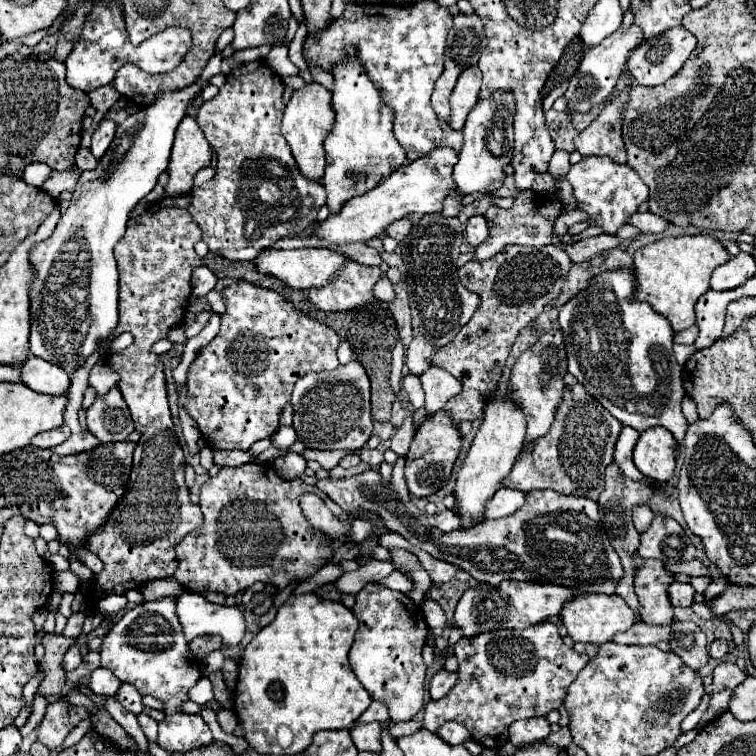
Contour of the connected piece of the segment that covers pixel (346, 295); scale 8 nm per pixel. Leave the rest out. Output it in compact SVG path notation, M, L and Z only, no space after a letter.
M348 262L348 266L340 272L338 282L324 288L310 288L308 298L324 312L350 312L376 300L374 286L380 278L382 272L378 266Z

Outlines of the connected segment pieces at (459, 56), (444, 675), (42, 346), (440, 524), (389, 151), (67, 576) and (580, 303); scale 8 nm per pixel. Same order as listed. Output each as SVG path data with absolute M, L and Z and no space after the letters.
M458 14L454 16L454 26L448 34L448 40L446 40L446 52L444 52L444 58L446 58L446 64L444 64L444 72L442 76L436 80L436 88L434 88L434 94L432 94L432 108L434 112L438 114L438 118L442 122L448 124L448 118L450 118L450 94L454 90L454 84L460 76L460 72L472 64L478 62L480 58L480 50L484 50L484 26L480 22L480 18L476 14Z
M446 668L438 670L438 672L434 674L432 682L430 682L430 696L432 696L434 700L444 698L444 696L452 690L452 686L454 686L456 682L458 682L458 674L456 674L456 672L450 672L450 670L446 670Z
M196 84L186 90L162 92L156 102L140 112L128 116L116 130L112 146L100 158L94 170L80 170L78 184L74 188L68 210L62 214L54 234L32 250L32 266L38 278L32 286L32 334L30 352L46 362L60 366L64 372L74 374L84 366L86 358L108 340L118 326L118 264L114 260L114 246L124 236L130 212L134 206L157 185L158 176L168 168L174 132L186 114L190 100L200 92Z
M444 510L444 512L436 514L436 528L442 532L452 532L452 530L460 528L460 522L456 522L456 516L452 516L450 510Z
M348 48L348 62L336 66L334 74L334 92L332 108L336 112L336 124L332 134L324 140L326 148L326 204L331 214L339 212L348 198L354 198L364 190L380 184L388 174L406 164L404 148L398 144L392 132L392 110L384 106L378 90L364 74L360 62L356 60L354 48Z
M70 570L60 572L60 574L54 576L54 590L60 592L60 594L64 594L64 592L76 592L78 584L80 584L78 578Z
M632 270L604 272L562 306L558 322L566 342L568 372L622 424L634 426L638 432L650 426L664 426L682 444L688 422L680 410L680 402L686 390L682 384L682 366L672 352L674 332L664 316L648 304L636 302L632 290Z

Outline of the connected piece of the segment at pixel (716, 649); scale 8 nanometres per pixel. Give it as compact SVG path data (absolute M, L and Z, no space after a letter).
M714 640L714 642L710 644L710 656L712 656L712 658L720 660L720 658L724 658L726 654L728 654L728 642L726 642L726 640Z

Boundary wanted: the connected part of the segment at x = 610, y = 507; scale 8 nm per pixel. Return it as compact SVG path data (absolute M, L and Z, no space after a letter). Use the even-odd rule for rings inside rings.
M612 462L608 464L605 470L605 488L604 492L600 494L600 500L598 500L598 507L600 512L600 520L608 530L608 536L610 536L610 542L614 546L614 550L618 552L618 556L622 558L622 566L624 566L624 578L620 580L620 586L616 586L616 594L624 598L624 602L634 610L636 614L636 622L642 622L642 616L640 616L640 602L634 594L634 586L632 586L632 574L634 574L634 568L632 568L632 554L636 552L638 544L640 544L640 534L636 532L634 524L632 524L632 506L636 506L640 500L640 492L636 490L656 490L652 484L646 484L646 482L630 480L622 474L622 470Z

